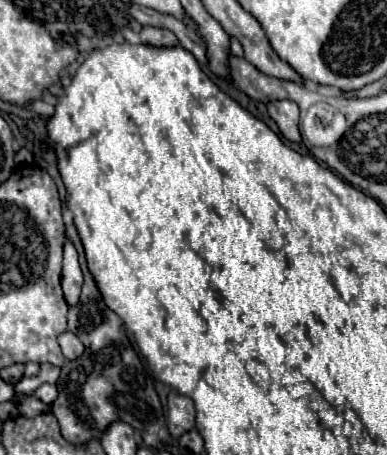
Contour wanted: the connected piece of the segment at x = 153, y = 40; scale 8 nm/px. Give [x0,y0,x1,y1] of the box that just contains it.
[141,27,179,47]

